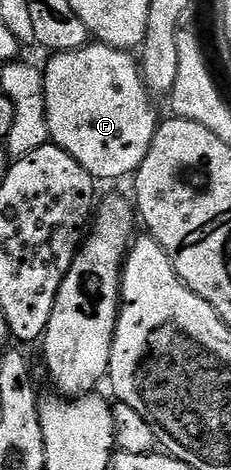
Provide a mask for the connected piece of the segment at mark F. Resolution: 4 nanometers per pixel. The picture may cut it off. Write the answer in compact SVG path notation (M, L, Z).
M90 42L82 48L58 52L48 58L49 65L44 65L43 75L50 141L71 154L71 158L75 158L75 162L79 162L79 166L83 166L83 170L87 170L87 174L91 174L94 181L132 177L143 158L147 158L147 150L151 150L159 123L157 108L153 105L154 97L141 77L138 57L123 48Z

